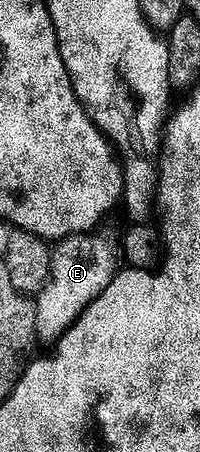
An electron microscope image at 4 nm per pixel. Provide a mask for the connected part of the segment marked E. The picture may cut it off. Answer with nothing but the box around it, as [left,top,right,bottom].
[35,233,119,344]

